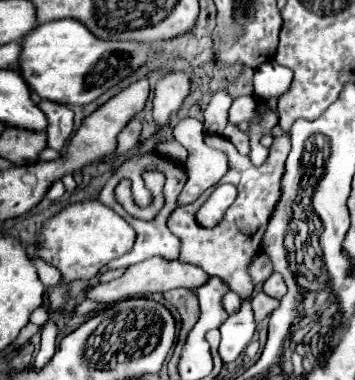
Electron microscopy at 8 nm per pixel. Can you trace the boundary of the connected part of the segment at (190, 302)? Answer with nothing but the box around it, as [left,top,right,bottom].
[164,289,200,341]

